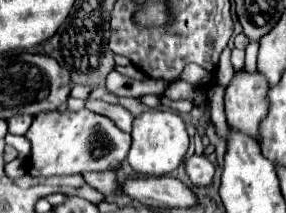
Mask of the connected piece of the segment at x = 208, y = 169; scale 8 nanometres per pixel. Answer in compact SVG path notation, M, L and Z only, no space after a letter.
M191 156L185 164L187 164L187 174L193 184L197 184L197 186L211 184L213 174L215 174L215 166L209 162L209 158Z

